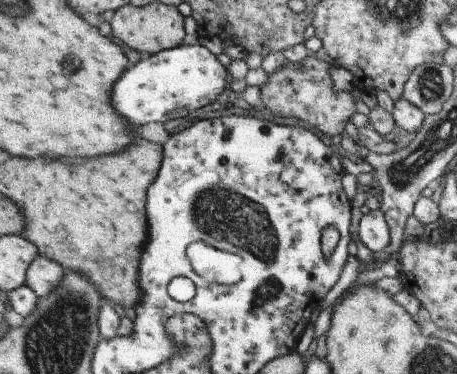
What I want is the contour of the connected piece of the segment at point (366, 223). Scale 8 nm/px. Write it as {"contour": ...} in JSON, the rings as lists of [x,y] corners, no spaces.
{"contour":[[[371,210],[363,215],[358,226],[359,238],[373,253],[382,252],[391,241],[390,227],[381,210]]]}

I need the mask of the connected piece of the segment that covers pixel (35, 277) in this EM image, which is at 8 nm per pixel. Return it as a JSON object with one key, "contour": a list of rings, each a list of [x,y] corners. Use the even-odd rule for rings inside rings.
{"contour":[[[40,254],[29,268],[27,285],[33,288],[40,298],[44,298],[61,285],[67,272],[56,260]]]}

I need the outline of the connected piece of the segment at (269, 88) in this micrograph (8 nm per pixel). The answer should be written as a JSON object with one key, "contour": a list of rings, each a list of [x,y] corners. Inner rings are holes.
{"contour":[[[308,56],[300,63],[288,61],[275,73],[268,74],[267,83],[262,86],[262,98],[265,106],[275,116],[298,118],[310,123],[312,128],[322,134],[333,136],[345,132],[346,124],[356,110],[356,102],[348,90],[334,92],[330,78],[330,63],[314,56]]]}

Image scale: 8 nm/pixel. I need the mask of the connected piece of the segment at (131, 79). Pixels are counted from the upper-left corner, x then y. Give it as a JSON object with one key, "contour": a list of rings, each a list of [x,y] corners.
{"contour":[[[201,42],[160,51],[127,71],[114,88],[114,108],[131,125],[146,126],[150,123],[164,123],[174,118],[188,118],[196,110],[215,103],[230,87],[228,68],[218,60],[217,54]]]}

